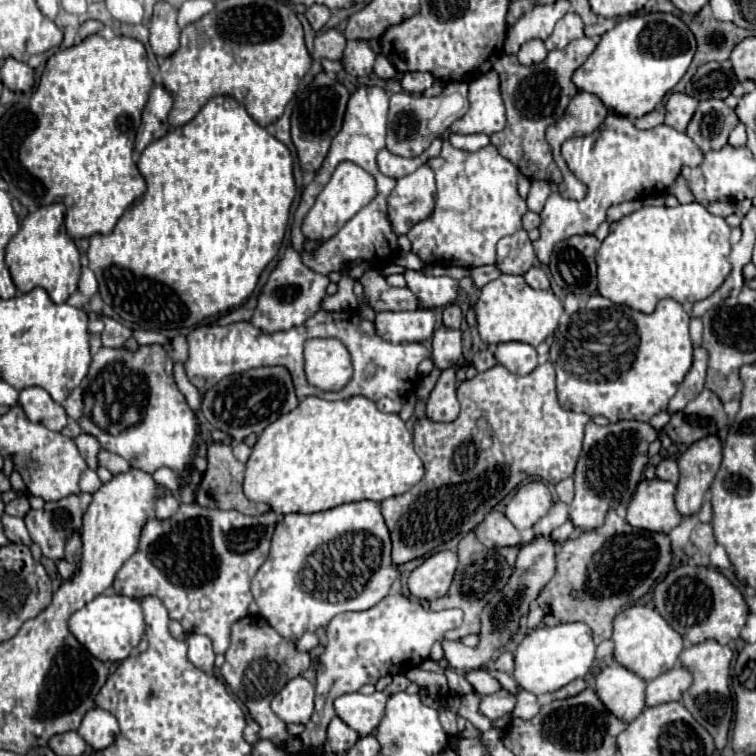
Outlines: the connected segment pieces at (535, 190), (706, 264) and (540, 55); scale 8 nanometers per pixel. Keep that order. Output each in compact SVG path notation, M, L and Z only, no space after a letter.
M533 181L531 183L531 191L529 191L529 197L527 197L527 207L529 211L533 213L539 213L549 197L551 189L549 189L549 183L547 181Z
M687 203L677 207L641 207L611 223L609 235L603 239L597 251L599 293L613 303L627 305L641 313L653 313L657 301L665 297L671 297L679 303L701 301L713 291L717 291L731 271L729 233L731 227L725 223L725 219L709 213L699 203Z
M527 41L525 45L521 45L519 53L517 53L517 59L523 63L523 65L535 65L535 63L541 63L543 59L547 57L547 49L543 45L543 41Z

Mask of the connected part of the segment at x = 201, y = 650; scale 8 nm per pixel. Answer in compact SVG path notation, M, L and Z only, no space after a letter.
M189 633L189 635L187 635L187 647L189 647L187 659L189 659L197 669L201 669L201 671L205 671L205 673L211 673L211 671L213 671L215 653L213 653L213 647L211 647L209 637L197 635L197 633Z

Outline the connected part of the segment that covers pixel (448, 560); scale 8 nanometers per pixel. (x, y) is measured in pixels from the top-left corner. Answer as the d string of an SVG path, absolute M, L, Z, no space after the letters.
M441 551L425 559L407 579L409 593L415 599L439 599L449 591L453 573L457 567L457 555L453 551Z

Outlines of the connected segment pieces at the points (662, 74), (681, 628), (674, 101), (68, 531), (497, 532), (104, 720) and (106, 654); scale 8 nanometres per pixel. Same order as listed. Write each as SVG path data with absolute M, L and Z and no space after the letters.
M671 13L635 15L635 17L619 21L611 31L605 31L601 35L601 41L597 43L595 51L573 73L571 79L579 91L597 95L609 111L629 117L629 119L639 119L639 117L647 115L649 111L653 111L655 105L661 103L665 93L671 91L681 81L687 67L691 65L693 55L695 55L695 37L679 17L675 17Z
M681 565L669 571L665 579L655 585L653 603L659 615L691 643L715 639L721 645L729 645L741 635L741 629L749 615L749 607L743 595L721 571L691 565Z
M673 93L667 103L665 103L665 125L677 129L677 131L685 131L687 123L691 121L695 109L697 109L697 101L693 101L693 97L685 95L685 93Z
M89 493L69 495L55 503L45 503L39 511L25 515L25 525L31 539L41 547L43 555L59 561L65 557L65 543L81 531L81 519L91 503Z
M491 511L477 525L475 535L485 547L511 547L511 545L519 545L523 539L521 533L501 511Z
M95 707L83 717L83 723L81 723L77 733L95 751L101 751L115 741L117 733L119 733L119 725L117 725L117 719L111 713Z
M97 595L83 609L71 615L69 631L99 661L123 661L131 649L139 645L145 631L141 603L125 595Z

